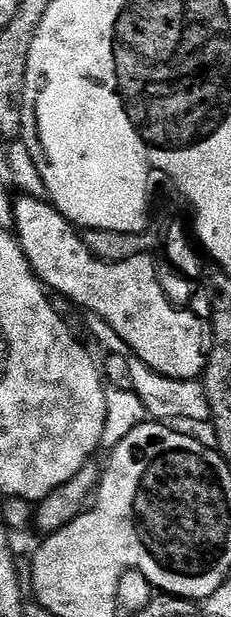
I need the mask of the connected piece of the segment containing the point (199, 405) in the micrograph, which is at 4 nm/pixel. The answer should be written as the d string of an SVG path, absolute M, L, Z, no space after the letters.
M89 313L87 319L94 339L105 348L104 352L106 354L127 357L127 362L131 367L131 376L134 379L133 392L137 393L139 399L142 400L146 414L150 418L161 423L177 423L173 421L179 420L180 417L185 421L208 422L210 420L211 410L207 399L207 391L200 380L180 381L156 373L154 369L147 367L147 363L143 363L143 359L133 356L131 347L127 347L127 343L123 343L123 339L119 339L119 331L115 331L115 327L111 327L111 323L107 323L107 319L103 319L94 313Z

